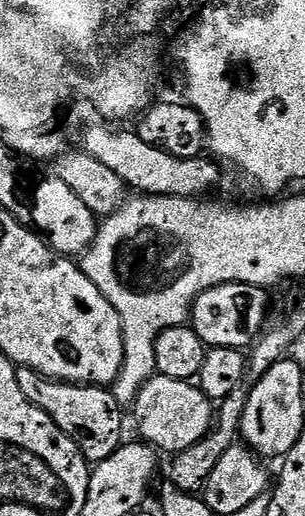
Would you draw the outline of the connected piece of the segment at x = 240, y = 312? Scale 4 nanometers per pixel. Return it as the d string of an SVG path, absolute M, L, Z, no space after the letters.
M222 284L205 290L191 307L190 327L206 344L212 348L235 348L247 350L256 343L257 337L264 331L267 320L268 289L248 284Z

